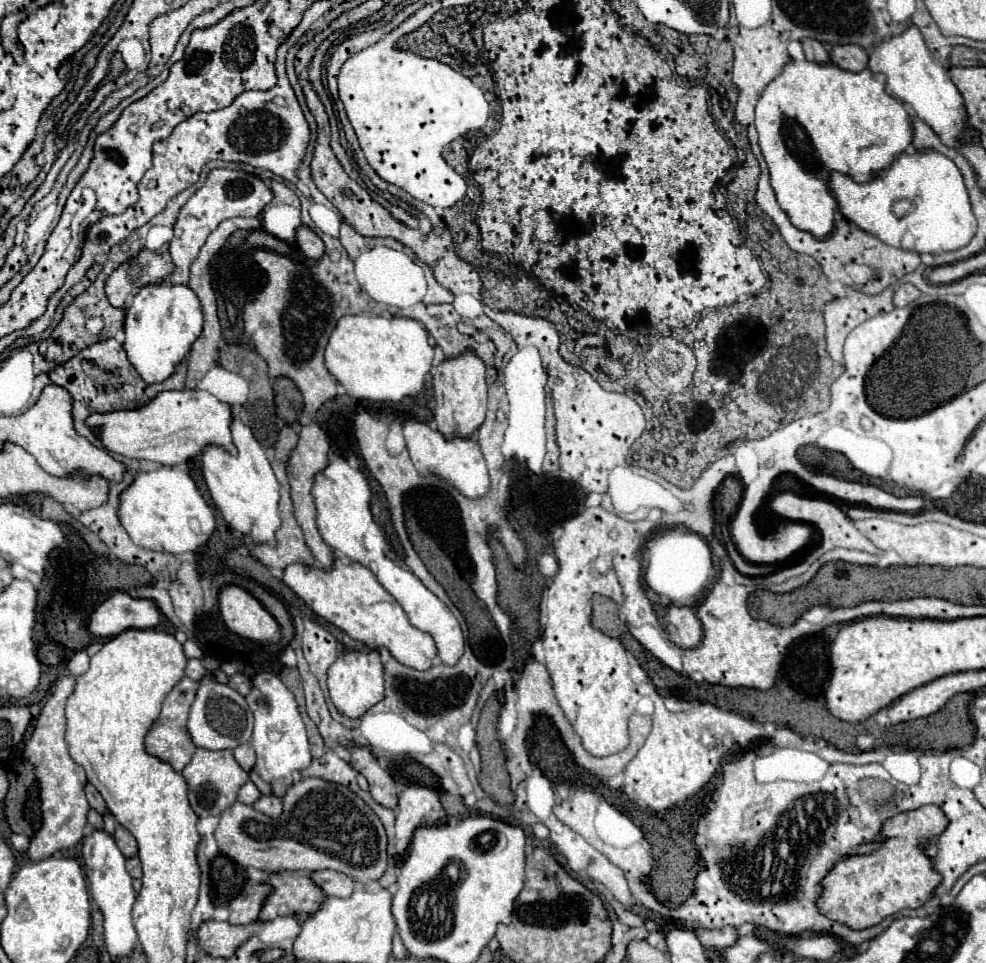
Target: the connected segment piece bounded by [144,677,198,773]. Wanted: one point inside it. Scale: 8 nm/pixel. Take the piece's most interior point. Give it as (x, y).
(168, 739)

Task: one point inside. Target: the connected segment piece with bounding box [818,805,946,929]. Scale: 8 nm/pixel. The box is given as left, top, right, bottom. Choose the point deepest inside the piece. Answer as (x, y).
(861, 890)

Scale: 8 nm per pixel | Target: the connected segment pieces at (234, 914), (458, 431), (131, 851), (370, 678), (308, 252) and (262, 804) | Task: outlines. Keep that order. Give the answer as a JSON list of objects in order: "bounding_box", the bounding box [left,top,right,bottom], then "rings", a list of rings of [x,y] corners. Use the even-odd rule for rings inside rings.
[{"bounding_box":[228,867,274,925],"rings":[[[247,867],[247,881],[240,891],[238,897],[234,897],[228,905],[230,925],[248,925],[258,919],[258,911],[262,909],[262,901],[270,893],[270,885],[266,885],[264,879],[274,873],[266,873],[261,869]],[[262,878],[262,881],[261,881]]]},{"bounding_box":[434,351,486,439],"rings":[[[466,351],[460,357],[446,359],[436,367],[434,375],[434,397],[436,397],[436,427],[446,439],[462,437],[470,439],[476,429],[486,419],[486,379],[484,379],[486,367],[484,363],[472,353]]]},{"bounding_box":[114,825,138,859],"rings":[[[116,825],[116,835],[114,835],[114,839],[116,839],[116,845],[118,845],[118,849],[122,851],[122,855],[124,855],[126,859],[130,859],[130,857],[134,857],[134,855],[138,853],[138,843],[136,843],[136,839],[134,839],[132,833],[130,833],[128,829],[124,829],[122,825]]]},{"bounding_box":[328,651,384,719],"rings":[[[346,651],[334,665],[328,669],[328,691],[338,713],[358,719],[370,707],[384,699],[384,667],[380,663],[378,651],[370,651],[368,655],[362,651]]]},{"bounding_box":[296,225,324,259],"rings":[[[306,225],[298,227],[296,243],[304,251],[304,255],[310,257],[310,259],[320,259],[324,255],[324,241],[312,229],[308,229]]]},{"bounding_box":[252,795,282,819],"rings":[[[262,795],[252,807],[272,819],[278,819],[282,815],[282,799],[274,795]]]}]

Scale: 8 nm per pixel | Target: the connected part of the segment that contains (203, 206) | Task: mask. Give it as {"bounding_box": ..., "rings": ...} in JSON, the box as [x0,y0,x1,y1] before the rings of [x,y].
{"bounding_box":[170,169,272,283],"rings":[[[214,169],[210,171],[206,183],[202,189],[198,189],[188,203],[182,207],[178,221],[174,225],[174,239],[170,243],[170,255],[176,265],[174,273],[170,275],[172,283],[188,283],[190,265],[198,257],[200,247],[206,243],[206,237],[224,221],[230,217],[258,217],[262,209],[272,201],[270,187],[260,181],[258,177],[236,171],[236,169]]]}

